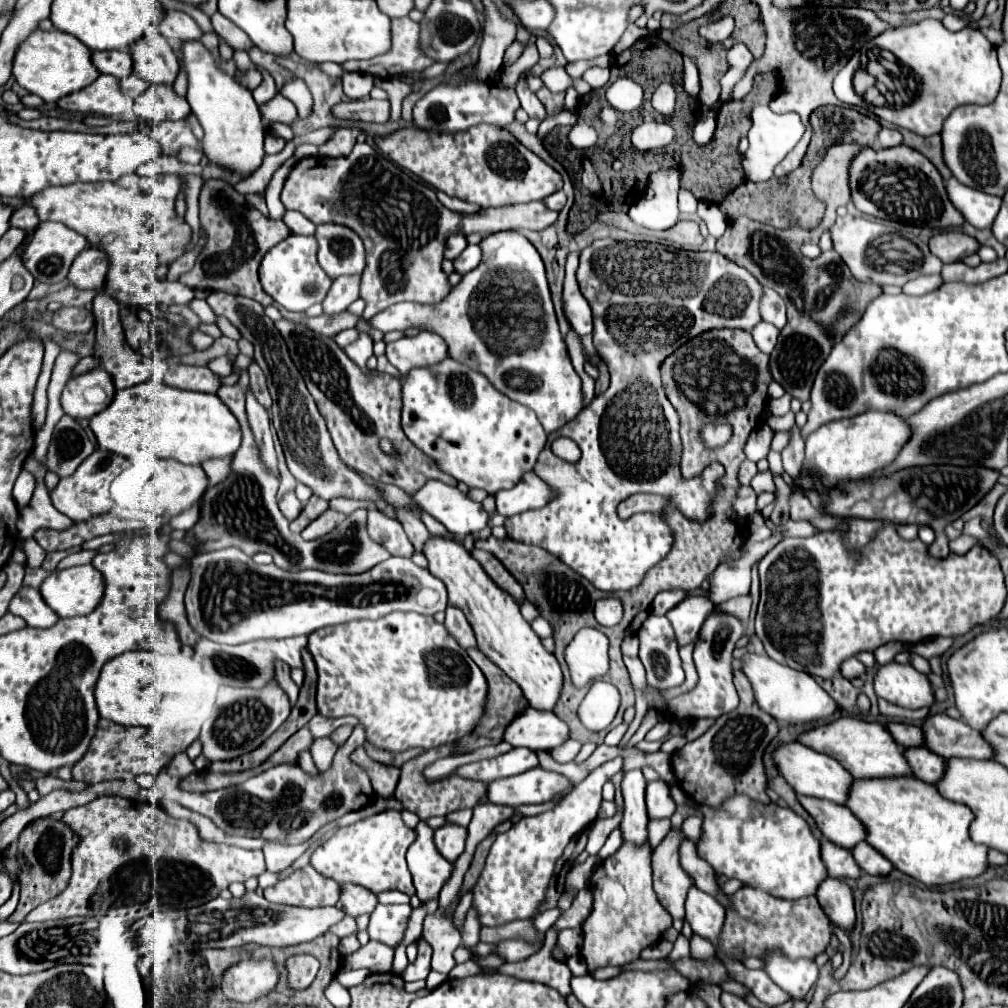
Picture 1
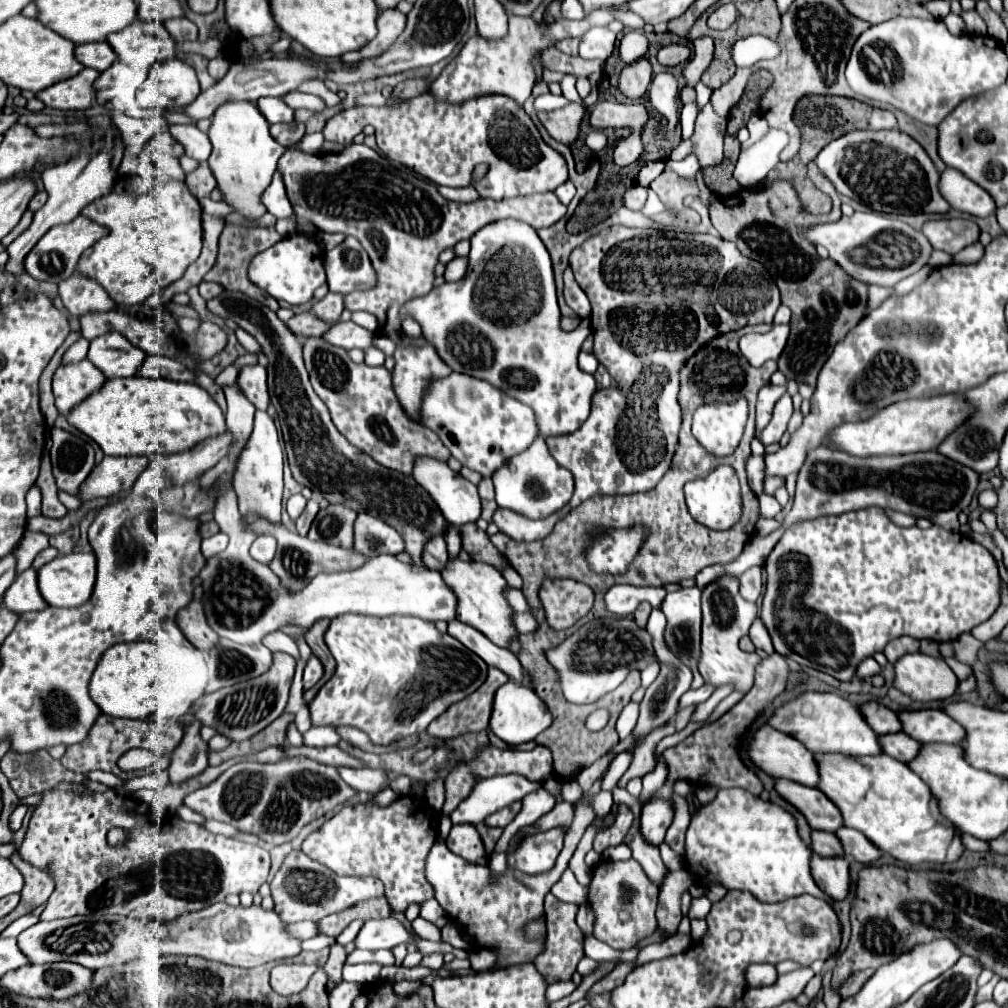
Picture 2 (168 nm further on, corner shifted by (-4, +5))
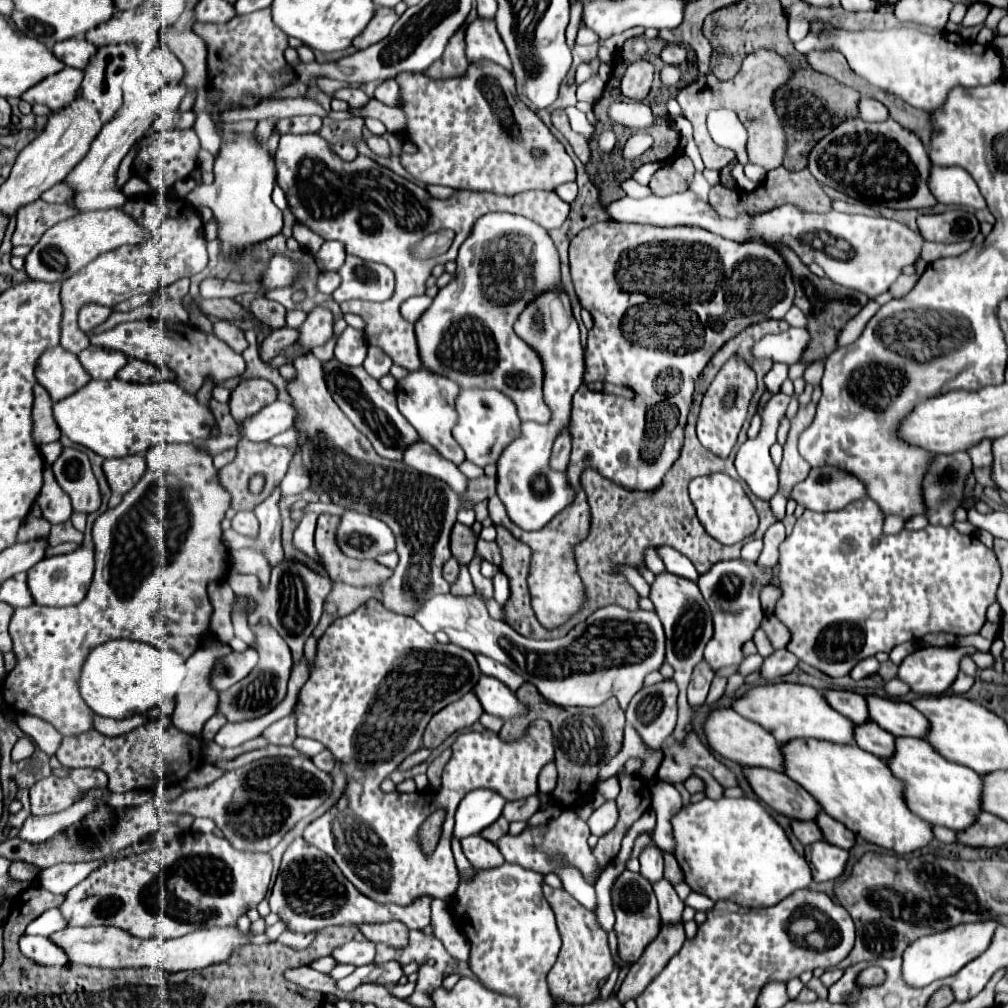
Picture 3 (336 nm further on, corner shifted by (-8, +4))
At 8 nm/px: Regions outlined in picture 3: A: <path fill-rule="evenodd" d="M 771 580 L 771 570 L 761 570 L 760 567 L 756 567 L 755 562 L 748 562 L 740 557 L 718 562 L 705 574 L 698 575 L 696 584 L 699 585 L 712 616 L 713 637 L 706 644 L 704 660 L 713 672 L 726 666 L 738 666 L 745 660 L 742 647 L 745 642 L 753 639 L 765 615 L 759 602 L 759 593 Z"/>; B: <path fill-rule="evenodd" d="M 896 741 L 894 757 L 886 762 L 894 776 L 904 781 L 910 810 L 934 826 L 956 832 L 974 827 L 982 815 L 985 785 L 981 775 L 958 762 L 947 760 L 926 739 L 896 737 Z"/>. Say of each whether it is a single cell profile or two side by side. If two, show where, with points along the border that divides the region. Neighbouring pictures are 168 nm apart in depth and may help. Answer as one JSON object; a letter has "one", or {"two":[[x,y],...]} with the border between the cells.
{"A":"one","B":"one"}

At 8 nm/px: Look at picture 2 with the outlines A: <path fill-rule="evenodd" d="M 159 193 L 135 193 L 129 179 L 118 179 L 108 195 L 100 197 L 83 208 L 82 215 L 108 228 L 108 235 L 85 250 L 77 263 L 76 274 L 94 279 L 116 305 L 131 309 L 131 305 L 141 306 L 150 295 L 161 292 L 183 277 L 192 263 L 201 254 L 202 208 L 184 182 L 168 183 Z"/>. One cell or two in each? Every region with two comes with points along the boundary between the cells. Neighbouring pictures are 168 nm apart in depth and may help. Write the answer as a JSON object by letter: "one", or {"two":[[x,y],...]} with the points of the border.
{"A":"one"}

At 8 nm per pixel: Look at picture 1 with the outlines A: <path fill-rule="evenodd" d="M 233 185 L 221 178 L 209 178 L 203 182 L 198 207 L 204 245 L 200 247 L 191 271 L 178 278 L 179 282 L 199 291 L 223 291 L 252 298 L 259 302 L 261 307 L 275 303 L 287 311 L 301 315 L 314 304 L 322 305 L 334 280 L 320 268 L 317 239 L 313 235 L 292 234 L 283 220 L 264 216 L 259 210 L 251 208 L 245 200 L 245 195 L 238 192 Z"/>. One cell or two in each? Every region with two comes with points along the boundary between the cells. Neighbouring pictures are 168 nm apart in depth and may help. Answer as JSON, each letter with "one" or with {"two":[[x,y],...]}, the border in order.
{"A":{"two":[[291,234],[272,247],[263,256],[259,264],[258,277],[260,284],[274,302]]}}

